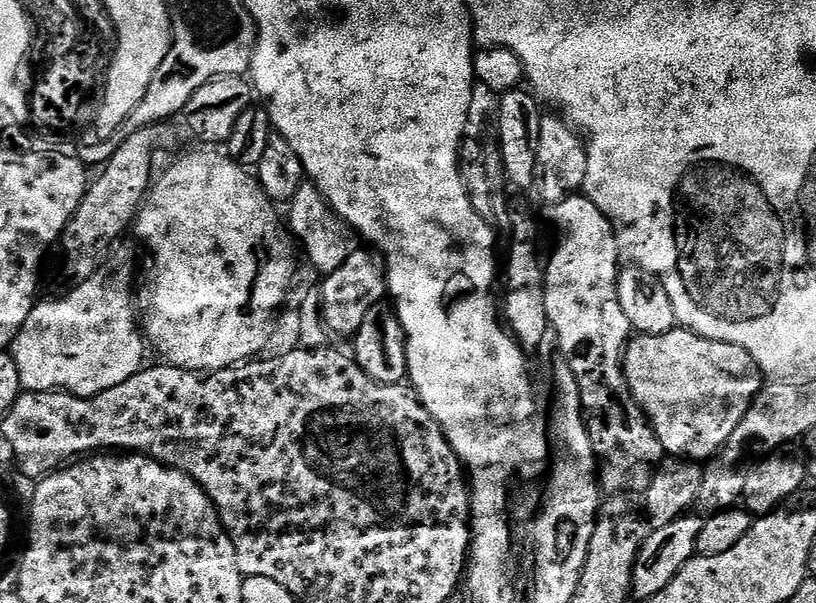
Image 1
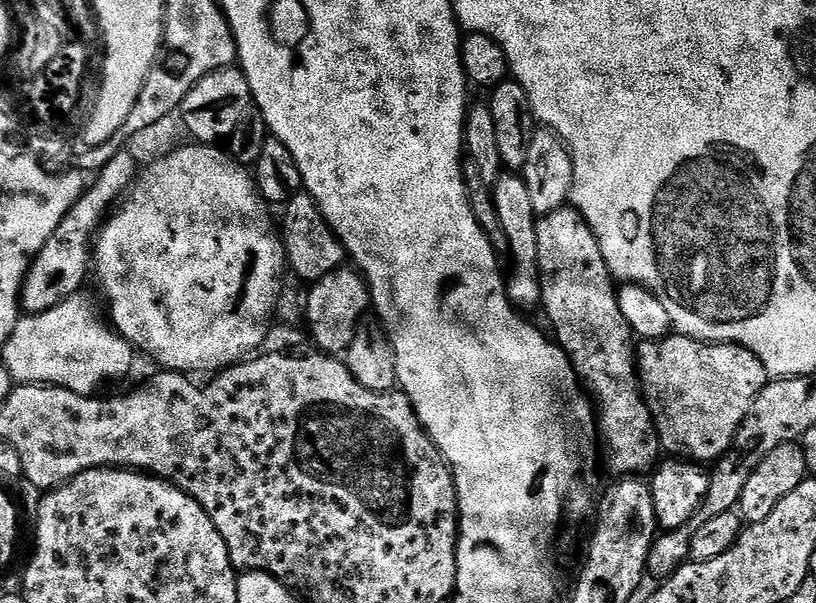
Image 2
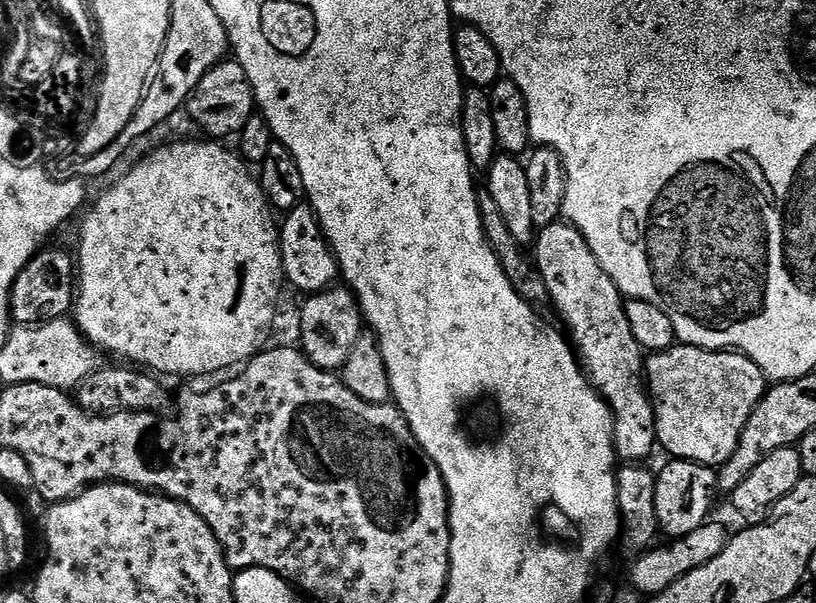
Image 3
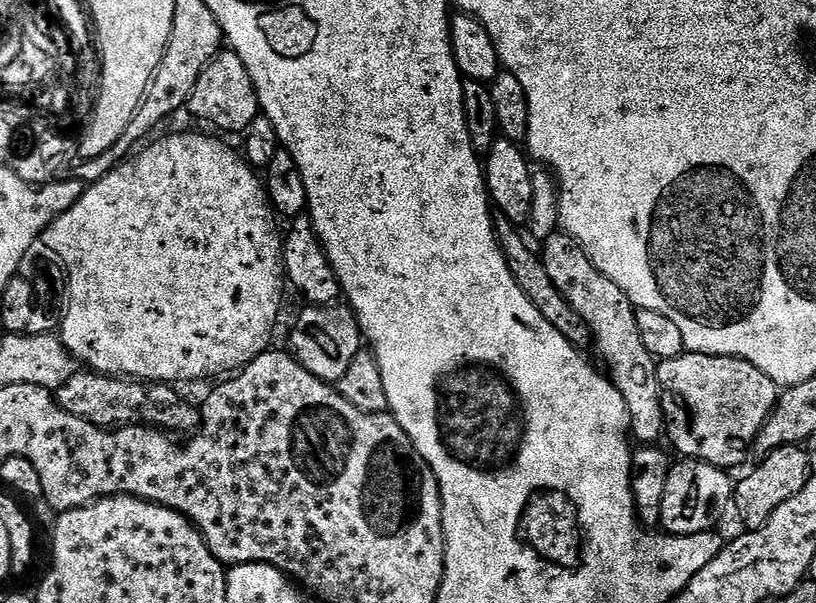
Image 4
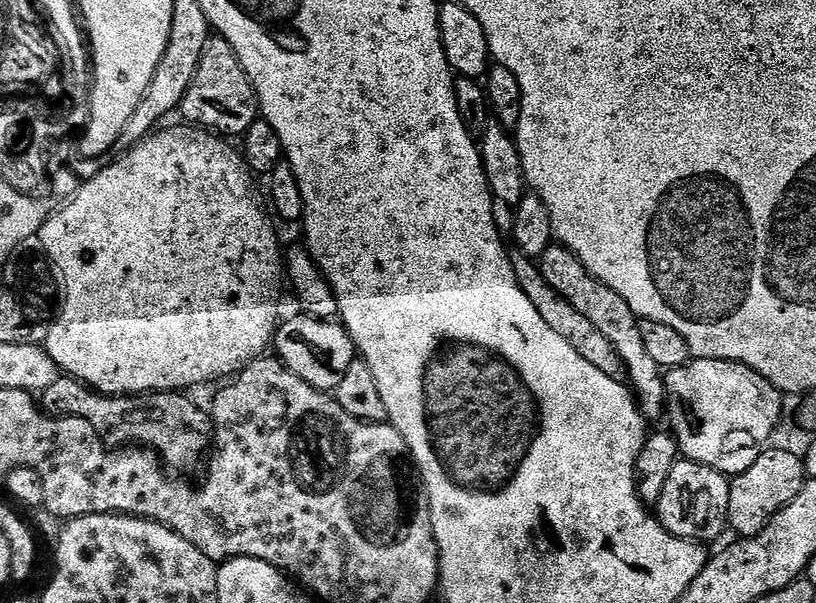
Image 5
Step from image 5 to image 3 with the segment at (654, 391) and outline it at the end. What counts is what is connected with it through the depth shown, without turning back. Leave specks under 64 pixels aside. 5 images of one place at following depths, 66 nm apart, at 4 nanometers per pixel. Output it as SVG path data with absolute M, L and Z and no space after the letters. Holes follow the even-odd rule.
M556 221L541 229L536 236L534 262L546 282L549 301L560 311L560 316L569 324L566 328L570 343L579 359L584 375L596 393L608 404L614 418L614 447L617 457L624 462L644 462L652 451L657 451L656 405L653 404L646 383L646 352L634 338L630 322L626 318L625 299L616 284L604 270L589 244L577 228L563 221Z

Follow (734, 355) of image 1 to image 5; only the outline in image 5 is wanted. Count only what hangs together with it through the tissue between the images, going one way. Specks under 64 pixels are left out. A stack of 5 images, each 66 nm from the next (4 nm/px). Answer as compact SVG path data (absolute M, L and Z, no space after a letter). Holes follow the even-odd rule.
M692 358L682 366L669 368L664 372L664 395L666 416L669 421L672 419L670 428L676 441L680 443L683 459L710 466L729 478L754 466L760 453L771 441L768 439L775 434L776 427L780 424L780 415L784 412L780 389L762 378L762 374L758 374L750 366L739 364L737 360Z

